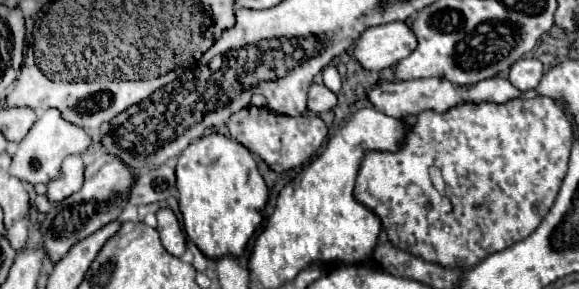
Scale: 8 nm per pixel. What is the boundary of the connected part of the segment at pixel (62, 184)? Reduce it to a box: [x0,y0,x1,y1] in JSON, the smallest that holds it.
[46,156,84,202]

